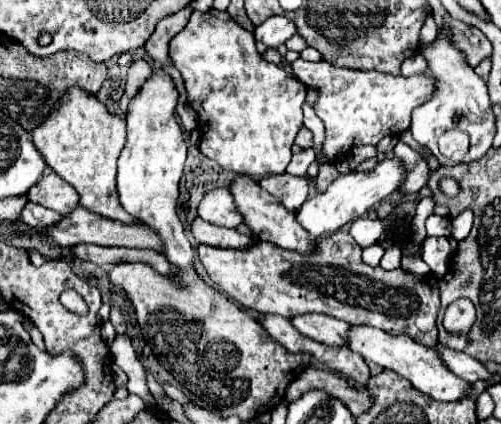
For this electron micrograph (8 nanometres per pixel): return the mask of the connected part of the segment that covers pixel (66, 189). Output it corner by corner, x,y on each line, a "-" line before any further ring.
51,169
45,171
43,179
35,187
31,187
27,195
31,201
35,201
47,209
53,209
61,215
71,213
71,209
75,209
79,205
77,191
69,183
59,179
59,175
53,173

